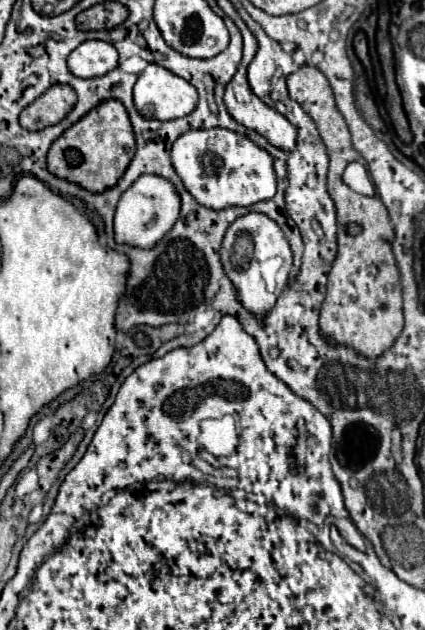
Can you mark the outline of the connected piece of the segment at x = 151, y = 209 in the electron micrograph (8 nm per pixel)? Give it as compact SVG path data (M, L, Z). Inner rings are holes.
M139 176L129 190L123 192L115 210L115 242L135 248L153 248L179 218L181 200L173 184L161 176Z

